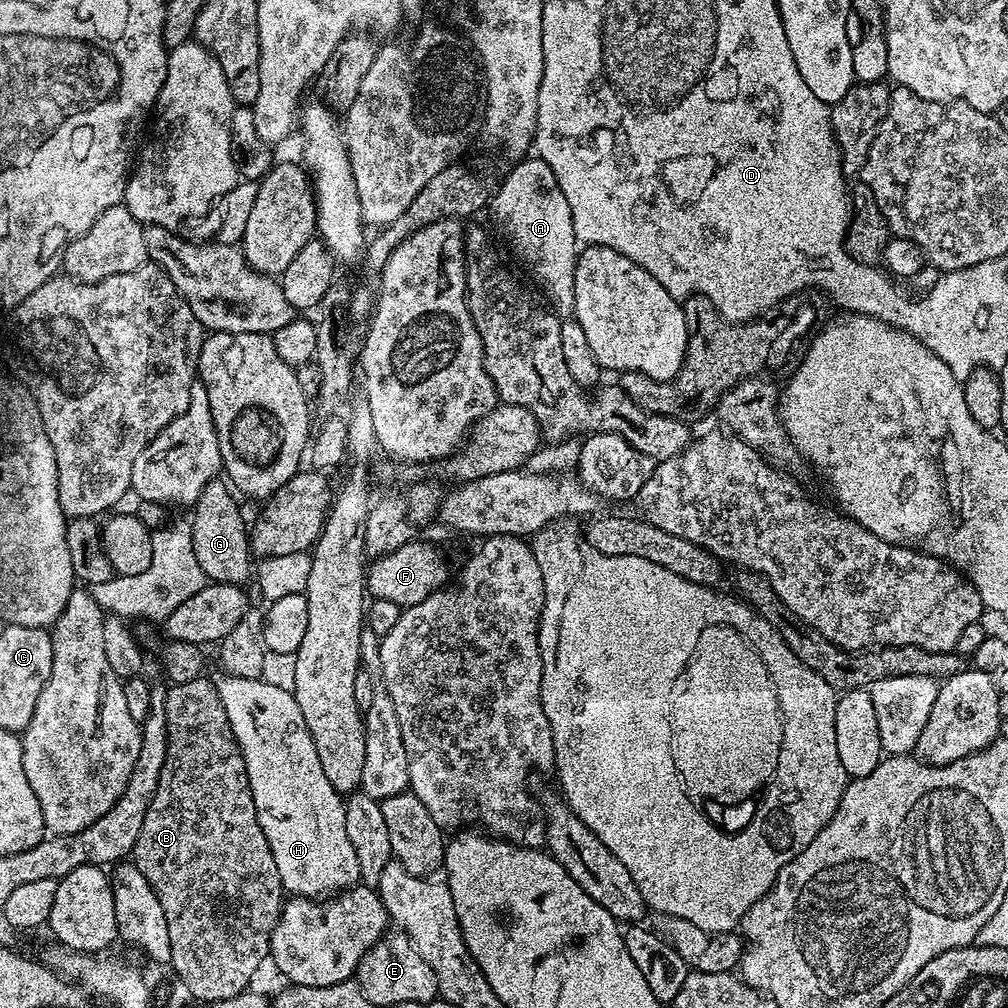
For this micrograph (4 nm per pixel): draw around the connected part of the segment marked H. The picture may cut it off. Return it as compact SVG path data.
M223 674L217 675L214 683L218 690L218 698L222 698L222 706L226 706L226 718L230 718L230 730L238 742L238 746L244 755L246 762L246 774L250 782L250 794L254 798L254 810L258 814L258 822L262 826L262 834L266 834L266 842L270 842L270 854L274 854L274 866L278 866L278 874L284 883L285 893L293 897L306 896L309 898L328 898L333 894L339 894L361 883L360 867L358 866L358 854L354 846L350 846L350 837L346 834L346 810L341 793L330 786L330 778L322 771L322 762L318 759L318 750L314 750L314 738L310 738L310 730L306 726L306 718L302 718L302 710L298 710L298 702L295 695L287 687L280 684L267 684L267 679L261 678L234 678Z

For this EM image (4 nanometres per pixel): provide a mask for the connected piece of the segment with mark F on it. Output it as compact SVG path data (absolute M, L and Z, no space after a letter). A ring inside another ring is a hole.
M416 538L393 548L383 556L375 557L366 568L366 588L375 599L385 599L400 605L401 609L422 602L430 594L441 591L449 583L448 564L432 544L423 544Z

